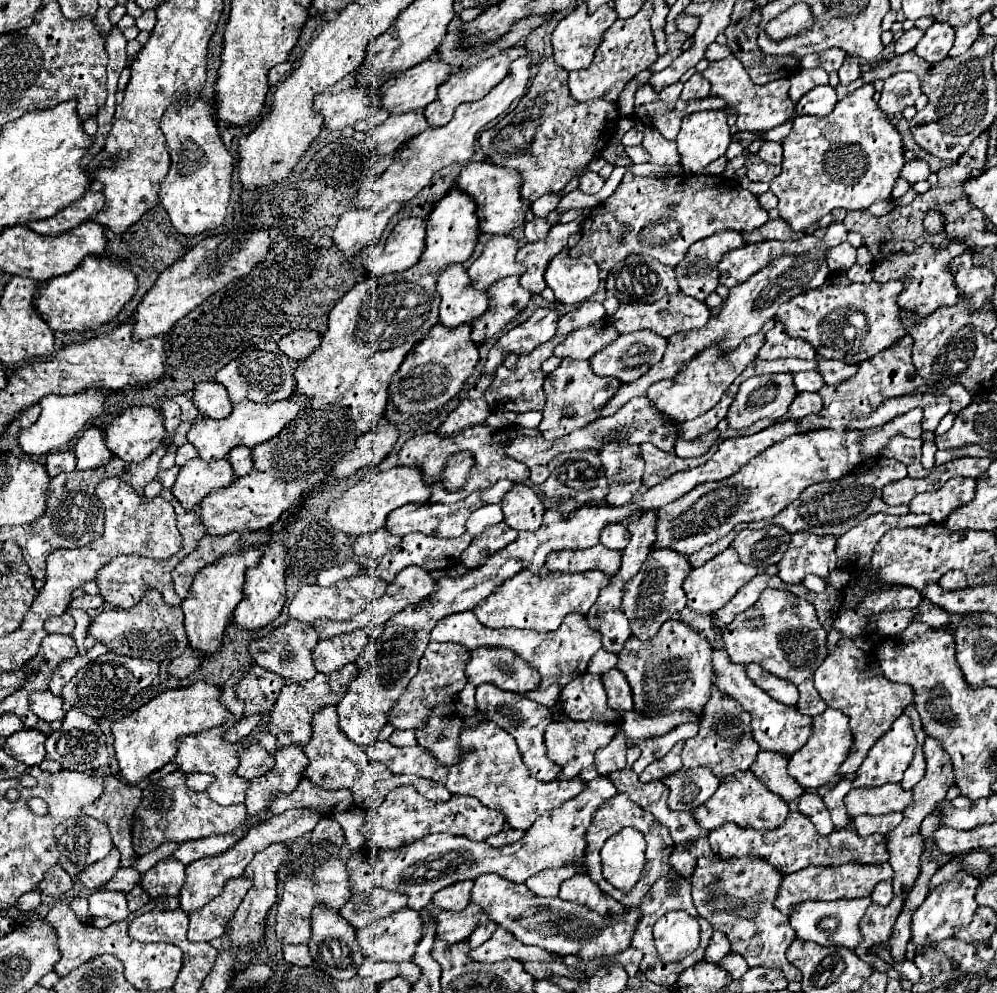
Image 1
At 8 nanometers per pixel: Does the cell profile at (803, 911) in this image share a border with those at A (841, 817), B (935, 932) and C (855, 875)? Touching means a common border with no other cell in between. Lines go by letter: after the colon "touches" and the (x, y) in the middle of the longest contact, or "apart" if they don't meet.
A: apart
B: apart
C: touches (828, 900)

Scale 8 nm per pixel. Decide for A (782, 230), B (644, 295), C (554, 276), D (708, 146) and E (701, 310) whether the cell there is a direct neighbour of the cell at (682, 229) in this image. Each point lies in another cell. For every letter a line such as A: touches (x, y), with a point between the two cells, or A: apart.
A: touches (755, 228)
B: touches (641, 253)
C: touches (584, 254)
D: touches (692, 173)
E: apart

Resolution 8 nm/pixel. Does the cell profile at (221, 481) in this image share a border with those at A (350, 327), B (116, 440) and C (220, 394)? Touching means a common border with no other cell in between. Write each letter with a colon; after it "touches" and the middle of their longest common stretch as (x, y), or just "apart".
A: touches (216, 490)
B: apart
C: apart

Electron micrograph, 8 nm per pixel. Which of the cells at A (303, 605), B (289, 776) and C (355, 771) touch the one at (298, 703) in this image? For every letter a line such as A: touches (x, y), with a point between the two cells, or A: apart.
A: apart
B: touches (291, 744)
C: touches (311, 721)

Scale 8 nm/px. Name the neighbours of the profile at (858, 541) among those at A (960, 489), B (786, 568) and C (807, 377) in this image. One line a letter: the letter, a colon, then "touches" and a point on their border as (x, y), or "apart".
A: touches (922, 514)
B: touches (835, 552)
C: apart

